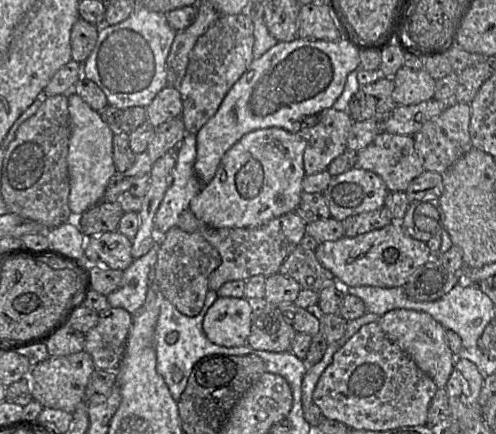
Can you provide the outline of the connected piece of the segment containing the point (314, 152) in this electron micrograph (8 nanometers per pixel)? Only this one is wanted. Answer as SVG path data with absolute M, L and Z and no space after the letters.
M329 108L307 117L298 132L305 140L303 165L306 175L327 170L329 164L347 150L353 119L346 111Z

